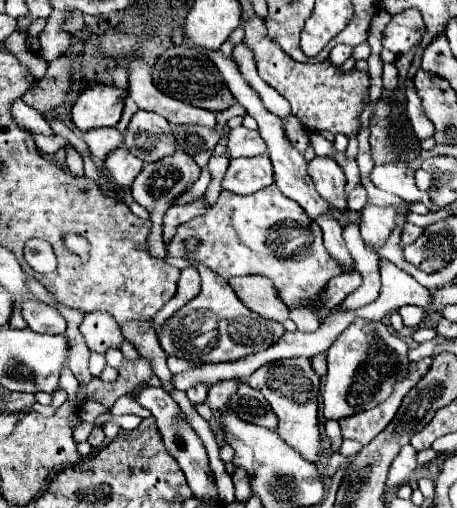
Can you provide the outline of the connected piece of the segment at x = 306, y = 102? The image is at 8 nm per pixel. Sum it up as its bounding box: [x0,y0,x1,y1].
[242,17,368,137]

